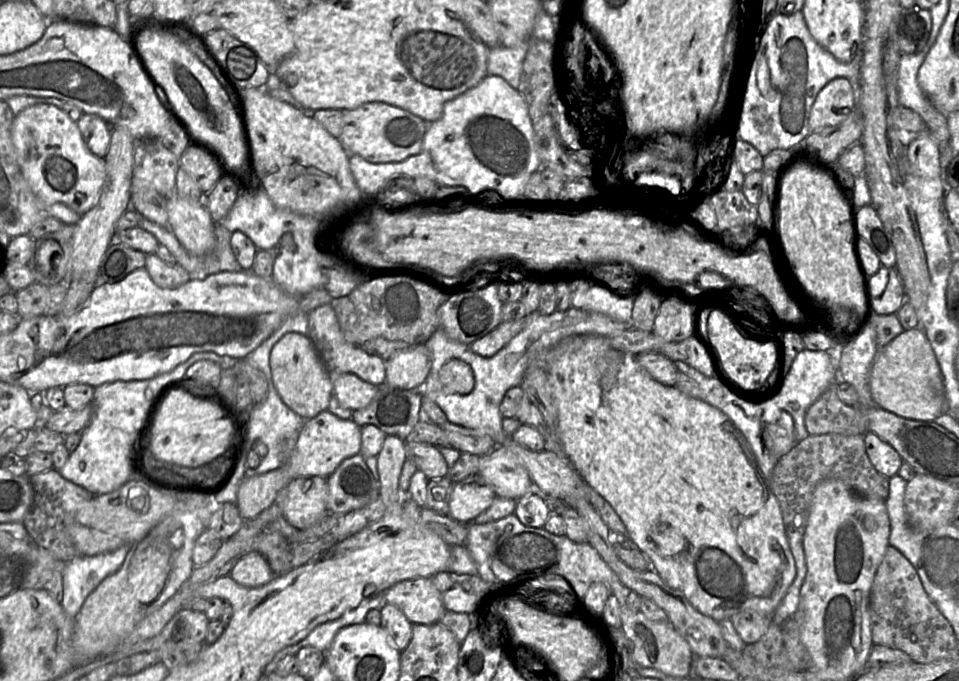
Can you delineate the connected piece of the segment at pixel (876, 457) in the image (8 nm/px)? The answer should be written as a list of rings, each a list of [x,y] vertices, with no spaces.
[[[867,431],[863,436],[866,453],[874,468],[888,479],[897,475],[903,463],[899,453],[871,431]]]

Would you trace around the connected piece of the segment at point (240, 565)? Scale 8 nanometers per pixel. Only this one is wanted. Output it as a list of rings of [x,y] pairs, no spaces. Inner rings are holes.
[[[250,551],[239,558],[229,576],[238,584],[250,588],[263,586],[275,577],[267,559],[257,551]]]

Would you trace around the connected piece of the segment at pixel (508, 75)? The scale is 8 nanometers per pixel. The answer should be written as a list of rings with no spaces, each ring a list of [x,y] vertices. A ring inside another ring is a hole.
[[[528,41],[514,47],[503,45],[490,48],[488,51],[488,75],[496,75],[506,80],[515,89],[520,82],[523,61],[528,51]]]

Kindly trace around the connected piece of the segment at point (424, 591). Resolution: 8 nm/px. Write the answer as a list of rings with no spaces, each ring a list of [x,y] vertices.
[[[431,577],[398,582],[383,595],[385,602],[398,607],[412,624],[438,623],[446,611]]]

